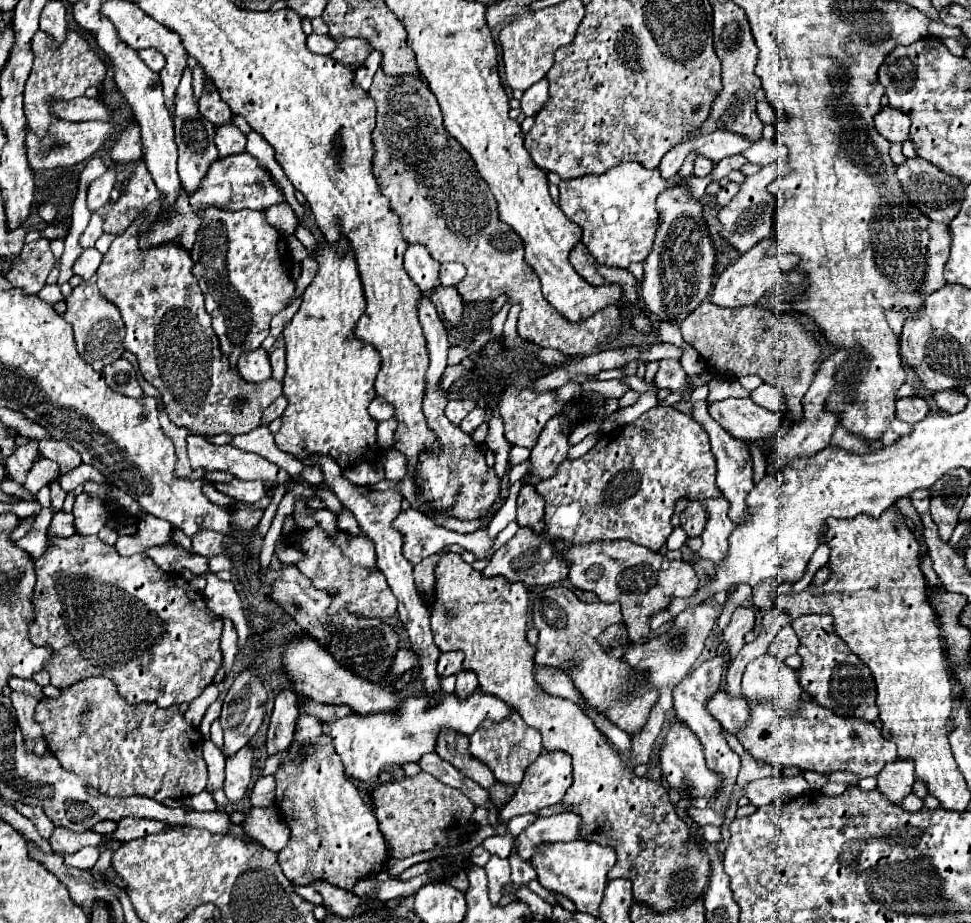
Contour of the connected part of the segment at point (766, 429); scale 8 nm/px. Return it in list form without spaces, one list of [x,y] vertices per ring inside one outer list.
[[[739,397],[709,403],[709,415],[735,439],[745,441],[769,439],[775,435],[775,427],[783,423],[773,411],[755,405],[751,399]]]

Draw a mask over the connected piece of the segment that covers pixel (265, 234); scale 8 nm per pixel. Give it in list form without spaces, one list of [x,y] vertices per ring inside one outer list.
[[[205,209],[203,227],[199,229],[195,247],[191,257],[195,261],[193,275],[199,281],[199,287],[205,297],[205,309],[213,319],[213,329],[219,337],[221,351],[229,357],[231,365],[237,365],[241,353],[259,349],[263,339],[269,335],[271,319],[281,313],[291,299],[295,297],[295,281],[289,277],[293,259],[287,255],[287,241],[283,239],[275,227],[265,221],[263,211],[227,211],[227,209]]]

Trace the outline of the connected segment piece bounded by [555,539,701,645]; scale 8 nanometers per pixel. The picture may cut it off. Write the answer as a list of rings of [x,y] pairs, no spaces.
[[[627,539],[591,541],[583,545],[555,541],[555,549],[569,565],[569,581],[573,587],[595,593],[599,601],[621,603],[629,637],[637,645],[647,643],[657,635],[673,631],[673,621],[669,621],[667,625],[663,625],[663,629],[651,633],[651,627],[647,625],[647,621],[651,621],[651,613],[667,609],[667,601],[671,601],[671,597],[691,597],[691,593],[695,593],[701,583],[695,569],[687,561],[671,561],[665,555],[653,553],[651,549],[635,545]]]

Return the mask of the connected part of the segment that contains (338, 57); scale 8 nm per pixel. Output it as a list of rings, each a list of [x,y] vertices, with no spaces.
[[[341,39],[337,41],[337,49],[331,53],[331,57],[343,65],[351,63],[363,63],[371,53],[371,47],[363,39]]]

